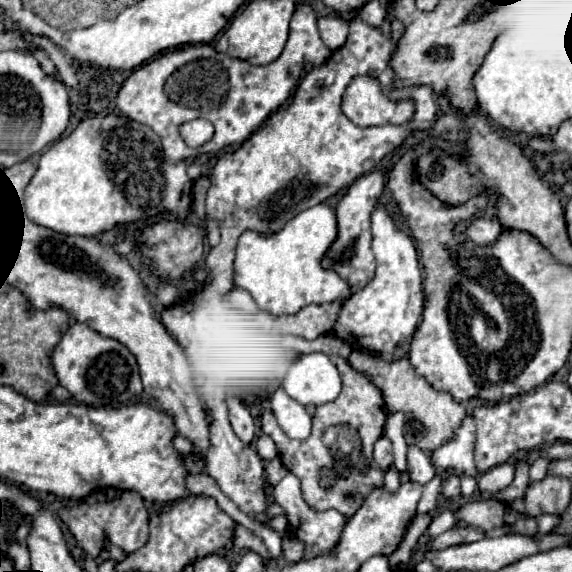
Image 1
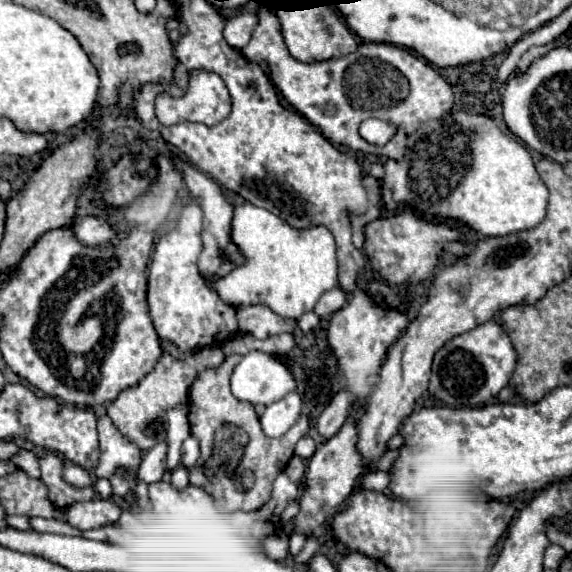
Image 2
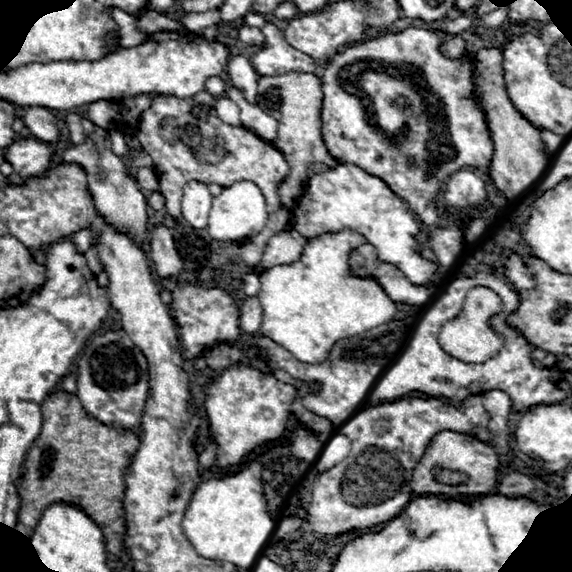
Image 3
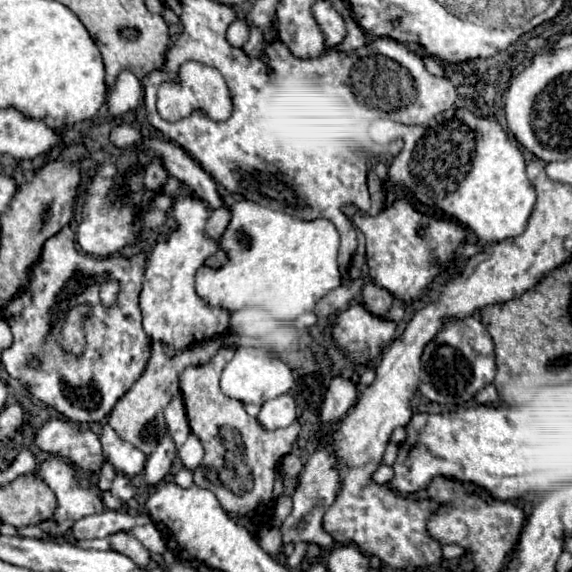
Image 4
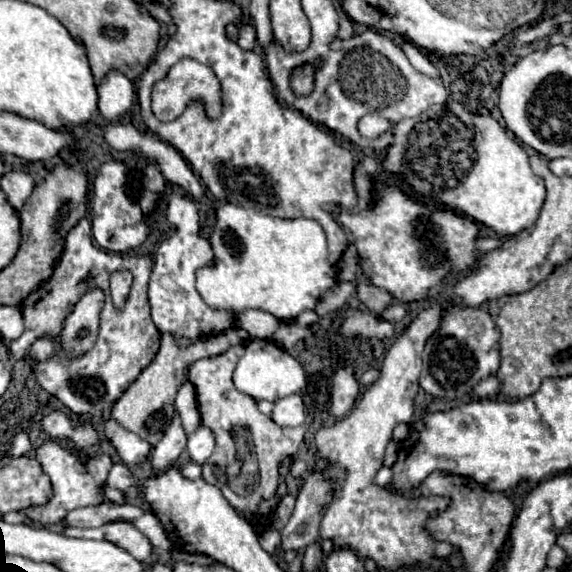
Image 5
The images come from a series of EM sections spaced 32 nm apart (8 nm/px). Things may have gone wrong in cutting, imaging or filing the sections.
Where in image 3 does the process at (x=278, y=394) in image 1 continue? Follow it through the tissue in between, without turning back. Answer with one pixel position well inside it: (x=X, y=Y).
(x=195, y=201)

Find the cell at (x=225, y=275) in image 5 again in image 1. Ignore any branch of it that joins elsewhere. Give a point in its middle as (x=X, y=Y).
(x=282, y=272)

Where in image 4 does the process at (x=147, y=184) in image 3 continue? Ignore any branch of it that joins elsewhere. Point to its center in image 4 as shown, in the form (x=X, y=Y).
(x=292, y=467)

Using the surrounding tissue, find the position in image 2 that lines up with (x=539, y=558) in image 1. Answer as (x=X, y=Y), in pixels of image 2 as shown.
(x=32, y=558)

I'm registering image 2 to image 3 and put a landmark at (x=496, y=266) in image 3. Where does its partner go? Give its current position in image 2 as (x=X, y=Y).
(x=133, y=119)

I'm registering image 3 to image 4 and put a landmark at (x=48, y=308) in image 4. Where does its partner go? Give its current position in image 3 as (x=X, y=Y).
(x=440, y=103)

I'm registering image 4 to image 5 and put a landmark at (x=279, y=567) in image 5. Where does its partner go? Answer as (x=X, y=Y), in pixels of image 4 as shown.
(x=276, y=564)

